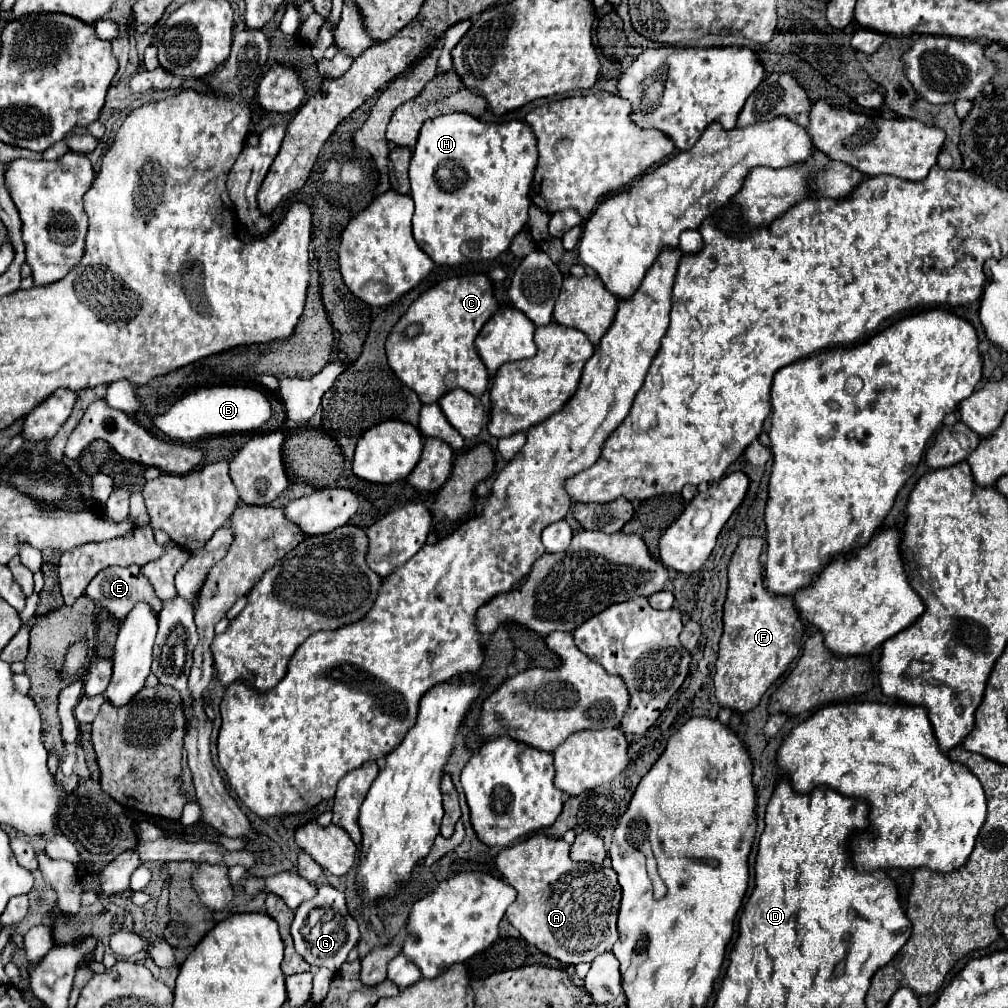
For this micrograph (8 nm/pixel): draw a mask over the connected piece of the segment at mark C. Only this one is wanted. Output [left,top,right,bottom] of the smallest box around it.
[385,274,499,405]

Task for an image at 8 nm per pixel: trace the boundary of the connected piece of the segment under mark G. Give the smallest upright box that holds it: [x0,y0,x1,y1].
[291,883,361,971]

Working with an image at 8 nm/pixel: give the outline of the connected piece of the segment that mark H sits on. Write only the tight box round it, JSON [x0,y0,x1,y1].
[409,113,535,265]

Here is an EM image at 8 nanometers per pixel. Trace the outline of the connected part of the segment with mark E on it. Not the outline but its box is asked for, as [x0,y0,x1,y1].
[85,567,163,621]

